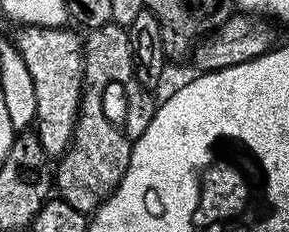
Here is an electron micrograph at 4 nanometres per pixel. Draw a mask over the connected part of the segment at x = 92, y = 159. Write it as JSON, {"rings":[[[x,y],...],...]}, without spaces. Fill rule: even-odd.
{"rings":[[[109,22],[103,27],[90,28],[86,34],[83,39],[83,96],[79,102],[79,115],[75,119],[71,144],[58,156],[53,171],[53,187],[58,198],[73,205],[73,209],[94,213],[116,191],[119,182],[125,177],[133,141],[141,138],[149,121],[153,121],[157,103],[151,100],[152,92],[135,79],[135,49],[128,28]],[[110,83],[119,83],[127,98],[128,136],[107,116],[103,94]]]}

